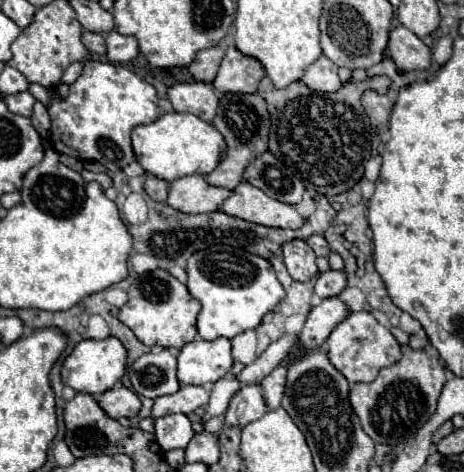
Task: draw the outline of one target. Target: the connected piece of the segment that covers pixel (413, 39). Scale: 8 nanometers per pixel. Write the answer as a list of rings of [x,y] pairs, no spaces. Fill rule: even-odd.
[[[398,25],[390,31],[388,55],[402,71],[430,67],[430,49],[404,25]]]

